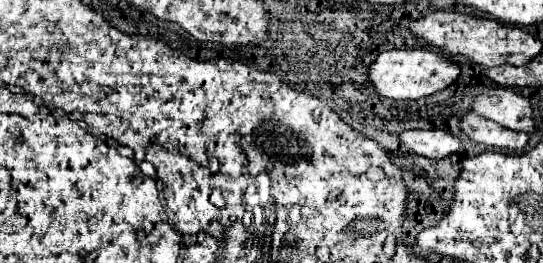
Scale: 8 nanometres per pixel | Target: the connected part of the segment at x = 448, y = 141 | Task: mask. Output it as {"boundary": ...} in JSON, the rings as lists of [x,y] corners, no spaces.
{"boundary":[[[412,129],[412,131],[402,131],[400,143],[416,155],[424,155],[428,159],[442,159],[450,153],[460,153],[462,143],[458,137],[450,135],[444,129]]]}

